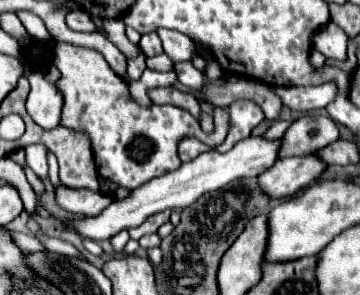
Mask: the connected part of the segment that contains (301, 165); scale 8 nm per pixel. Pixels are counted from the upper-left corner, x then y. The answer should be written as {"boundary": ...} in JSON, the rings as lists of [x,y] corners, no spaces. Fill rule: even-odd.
{"boundary":[[[315,155],[277,159],[271,169],[257,177],[259,189],[271,199],[285,199],[299,193],[325,171]]]}

